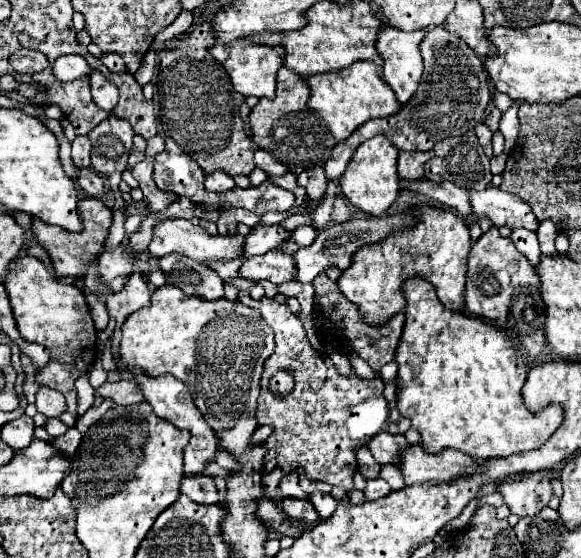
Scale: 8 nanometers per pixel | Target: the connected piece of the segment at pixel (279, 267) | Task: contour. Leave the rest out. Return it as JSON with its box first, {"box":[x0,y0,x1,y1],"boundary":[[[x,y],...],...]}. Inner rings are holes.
{"box":[239,250,295,284],"boundary":[[[271,250],[263,256],[251,256],[243,262],[239,276],[251,280],[269,280],[273,284],[283,284],[295,280],[295,262],[293,256],[283,254],[281,250]]]}

